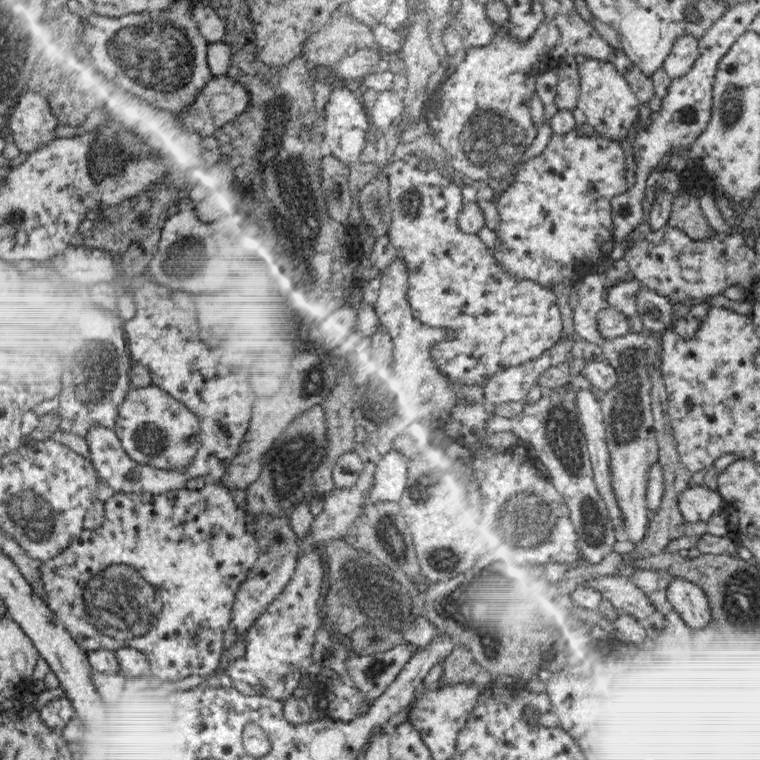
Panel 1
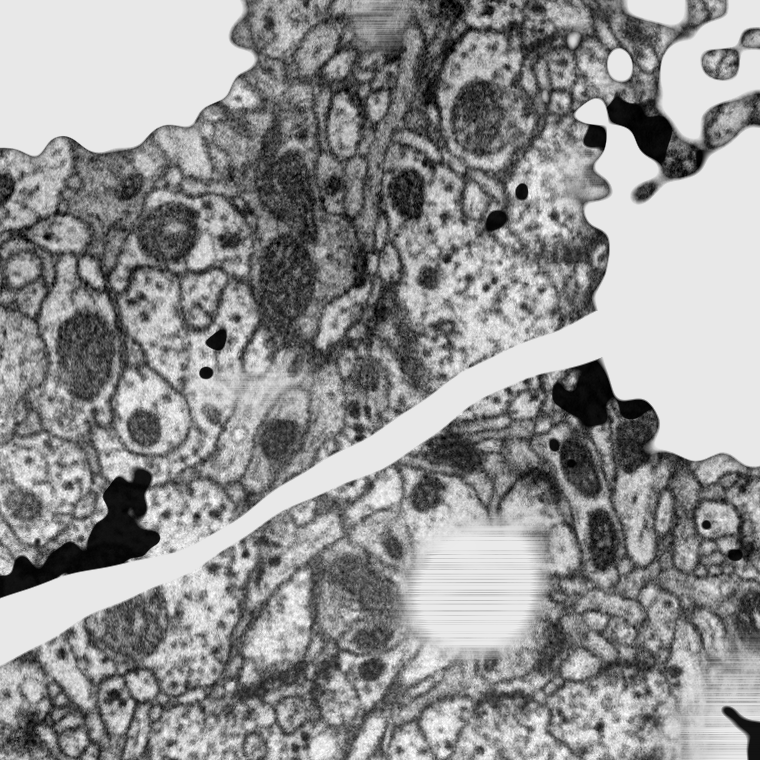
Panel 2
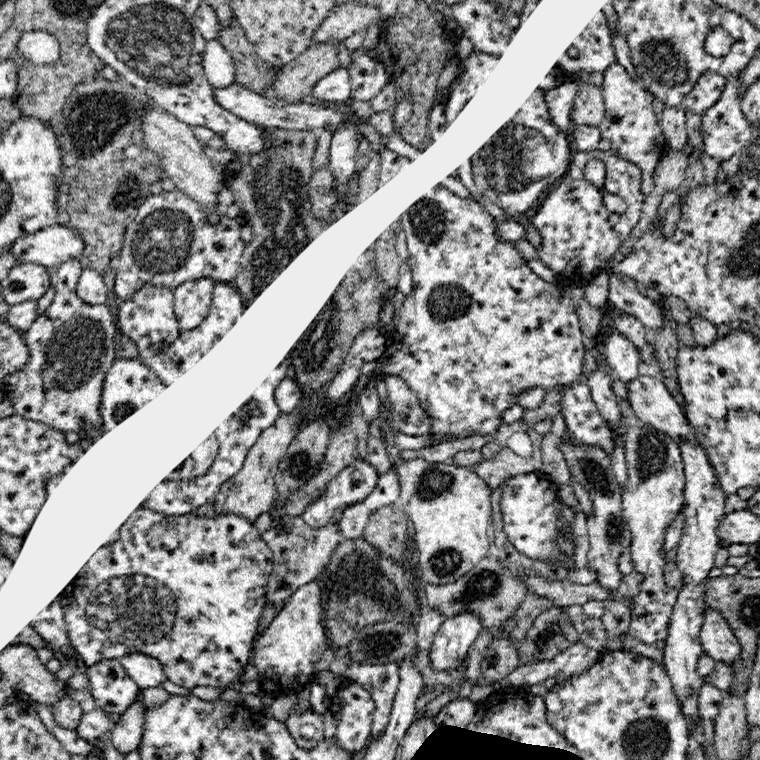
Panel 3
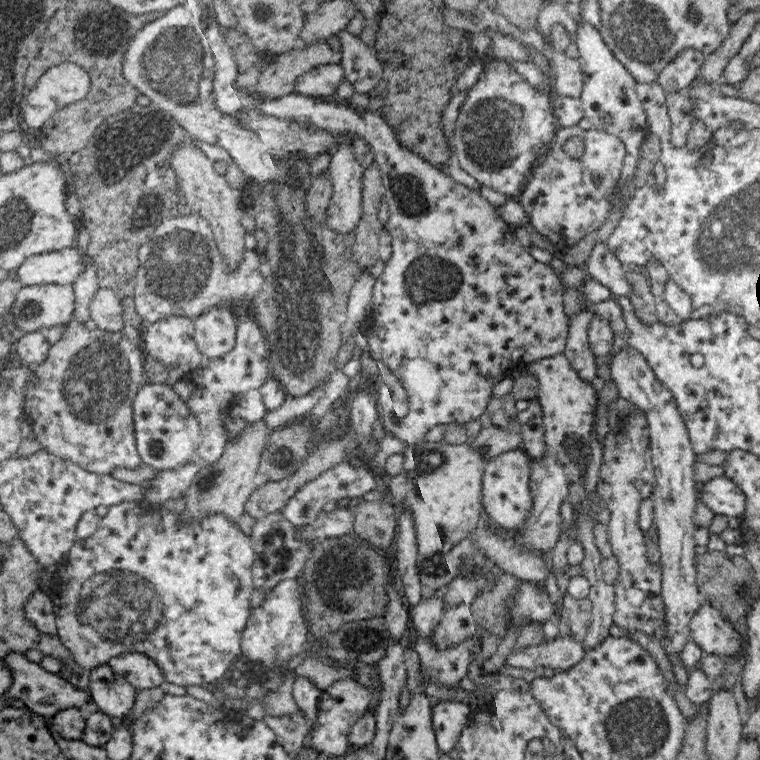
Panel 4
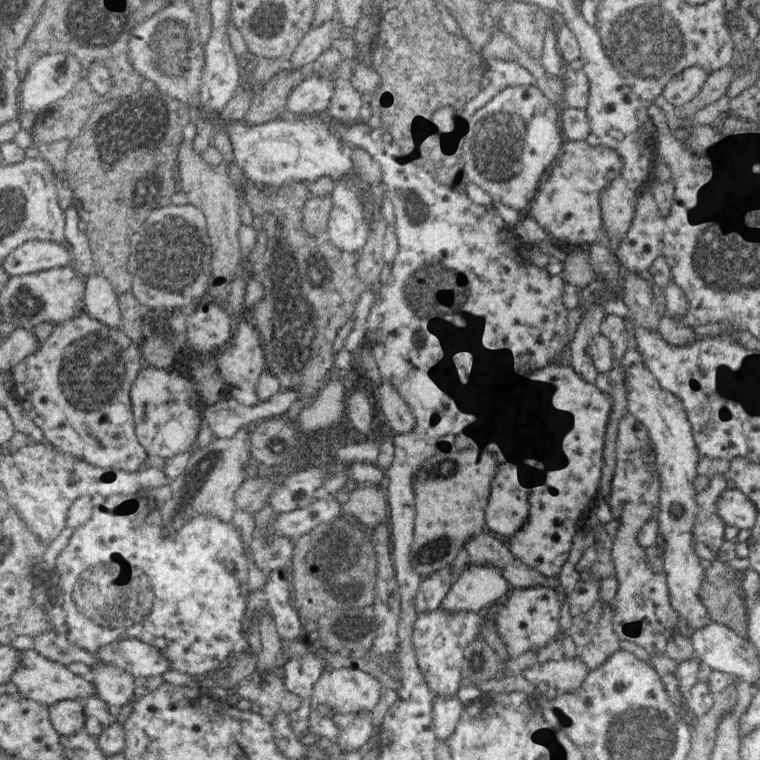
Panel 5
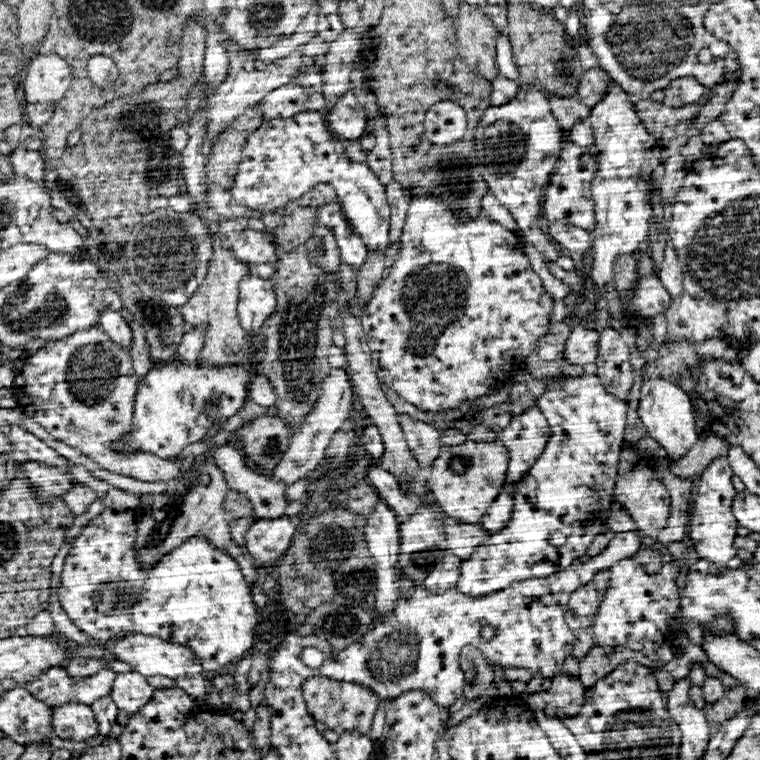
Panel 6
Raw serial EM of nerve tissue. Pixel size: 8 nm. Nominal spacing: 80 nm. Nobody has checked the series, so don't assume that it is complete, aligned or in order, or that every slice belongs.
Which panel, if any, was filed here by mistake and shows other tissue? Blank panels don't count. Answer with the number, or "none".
none

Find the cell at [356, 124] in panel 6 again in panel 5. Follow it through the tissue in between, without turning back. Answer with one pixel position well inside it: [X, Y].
[346, 107]

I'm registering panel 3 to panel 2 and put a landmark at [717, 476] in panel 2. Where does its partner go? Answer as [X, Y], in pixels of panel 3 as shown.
[737, 489]

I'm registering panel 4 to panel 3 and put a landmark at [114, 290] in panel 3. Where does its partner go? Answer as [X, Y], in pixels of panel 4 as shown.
[131, 312]

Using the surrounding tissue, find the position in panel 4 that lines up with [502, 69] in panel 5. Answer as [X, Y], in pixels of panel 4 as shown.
[497, 57]

